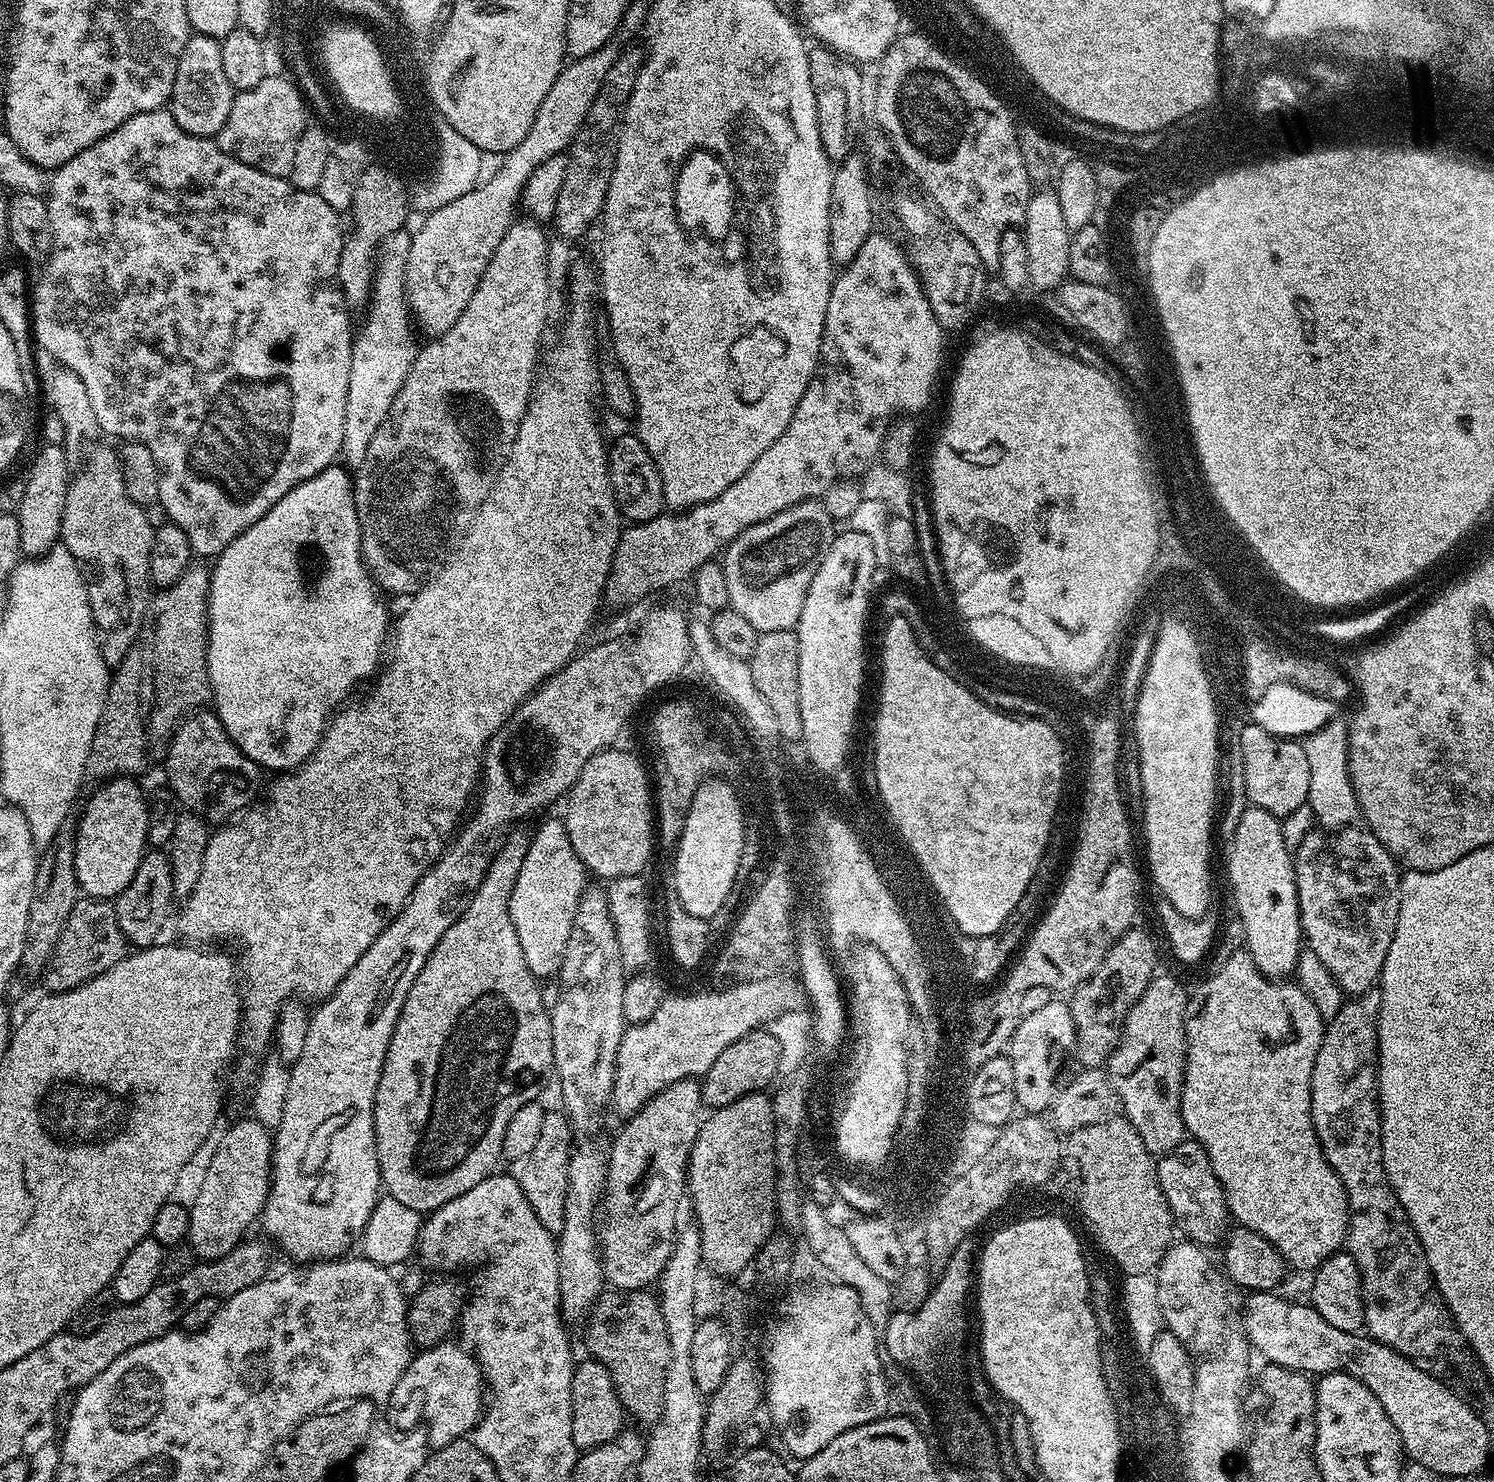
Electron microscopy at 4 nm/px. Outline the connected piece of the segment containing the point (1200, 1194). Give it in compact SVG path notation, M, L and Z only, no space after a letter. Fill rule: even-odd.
M1191 1138L1185 1139L1168 1155L1159 1157L1156 1173L1162 1194L1172 1211L1175 1227L1185 1232L1189 1241L1195 1241L1198 1245L1219 1245L1230 1228L1228 1200L1203 1146Z

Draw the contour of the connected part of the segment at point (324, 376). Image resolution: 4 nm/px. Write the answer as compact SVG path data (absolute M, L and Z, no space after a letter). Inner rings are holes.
M164 108L146 114L134 114L134 118L126 118L126 122L122 122L122 126L118 126L113 132L106 134L98 142L94 142L94 146L86 146L86 150L82 150L82 154L74 154L74 158L70 158L70 162L66 162L61 168L57 168L51 173L46 201L52 248L46 257L48 269L45 270L44 277L40 280L40 288L33 287L30 292L30 315L35 343L39 347L41 344L48 352L56 351L56 356L60 359L59 363L74 374L78 374L78 378L82 378L82 382L86 385L86 395L90 397L90 402L94 405L94 418L98 418L101 433L108 435L109 432L110 435L117 436L117 441L120 442L133 440L146 446L146 450L150 450L150 454L154 454L154 462L160 471L159 507L164 507L164 512L168 515L165 517L171 523L177 524L188 535L192 551L197 557L215 558L220 555L222 550L226 550L226 546L230 546L230 542L234 542L234 538L238 538L246 529L254 526L254 522L258 522L258 518L265 516L283 496L290 494L290 490L294 490L294 486L314 478L314 474L318 474L322 470L333 467L340 456L342 426L346 426L346 402L348 401L348 387L350 386L350 362L352 361L352 342L354 339L354 324L352 328L352 320L348 317L350 309L344 300L344 292L340 289L340 281L336 278L338 262L346 239L345 229L340 229L341 213L328 206L317 191L307 192L301 188L296 188L283 176L262 174L262 170L254 170L254 166L246 166L242 162L230 158L230 154L226 154L216 145L215 139L207 136L195 136L182 130L182 126L178 126L178 122L172 117L171 111ZM232 376L260 376L260 380L256 380L256 384L264 384L264 376L268 376L268 392L256 392L256 396L252 396L252 400L256 400L256 404L248 404L248 408L244 408L244 412L248 412L248 424L244 424L244 436L236 436L236 440L232 440L232 436L224 436L224 440L220 440L220 436L208 436L208 472L204 472L204 484L186 484L188 476L184 476L184 458L186 458L188 444L194 436L194 430L200 422L198 416L202 416L202 412L204 412L208 400L214 396L214 392Z

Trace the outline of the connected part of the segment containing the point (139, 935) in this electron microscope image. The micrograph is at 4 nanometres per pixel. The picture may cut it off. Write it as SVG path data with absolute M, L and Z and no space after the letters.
M160 850L145 851L138 870L134 870L134 878L130 878L130 886L126 886L114 900L116 921L129 945L137 949L150 948L161 939L160 931L168 920L172 900L172 867L167 855Z

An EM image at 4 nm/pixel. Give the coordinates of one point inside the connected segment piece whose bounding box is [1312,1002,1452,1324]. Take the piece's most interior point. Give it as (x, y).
(1345, 1111)

